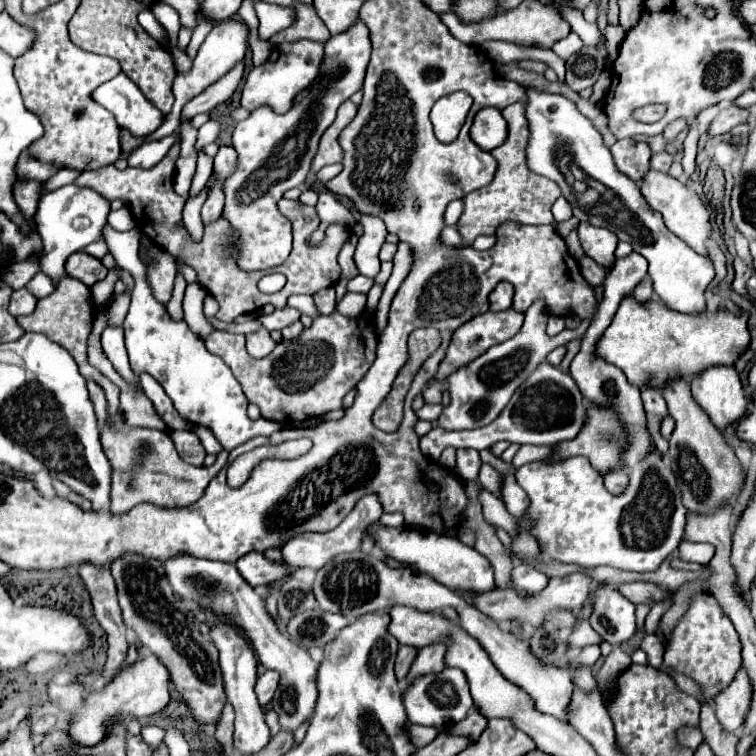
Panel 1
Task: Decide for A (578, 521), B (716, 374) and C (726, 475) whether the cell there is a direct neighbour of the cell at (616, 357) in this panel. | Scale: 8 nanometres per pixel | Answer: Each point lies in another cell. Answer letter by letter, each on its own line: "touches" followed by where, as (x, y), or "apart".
A: touches (611, 362)
B: touches (710, 365)
C: touches (674, 379)

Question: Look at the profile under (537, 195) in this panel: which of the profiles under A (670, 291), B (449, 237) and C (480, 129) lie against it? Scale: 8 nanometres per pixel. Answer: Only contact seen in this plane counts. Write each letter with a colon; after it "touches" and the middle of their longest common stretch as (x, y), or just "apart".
A: touches (525, 153)
B: touches (460, 234)
C: touches (506, 131)

